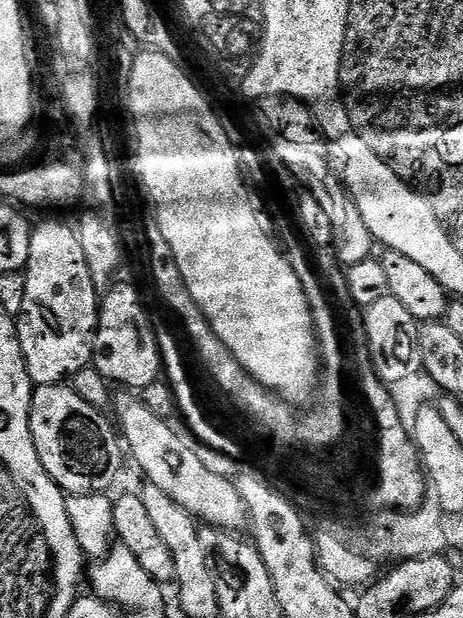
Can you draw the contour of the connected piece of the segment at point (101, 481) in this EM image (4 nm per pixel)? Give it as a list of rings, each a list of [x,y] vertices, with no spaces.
[[[70,384],[40,385],[32,392],[31,434],[41,467],[45,467],[64,494],[76,497],[107,493],[123,469],[125,445],[112,418],[104,410],[85,403]]]

